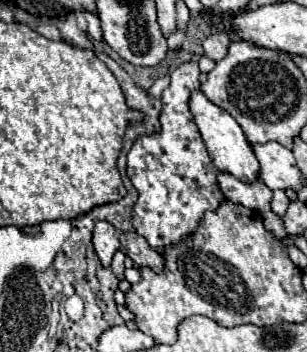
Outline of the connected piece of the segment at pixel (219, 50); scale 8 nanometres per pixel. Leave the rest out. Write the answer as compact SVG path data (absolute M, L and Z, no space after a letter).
M213 32L209 38L203 40L203 54L217 62L225 58L229 44L231 44L231 36L227 32Z

